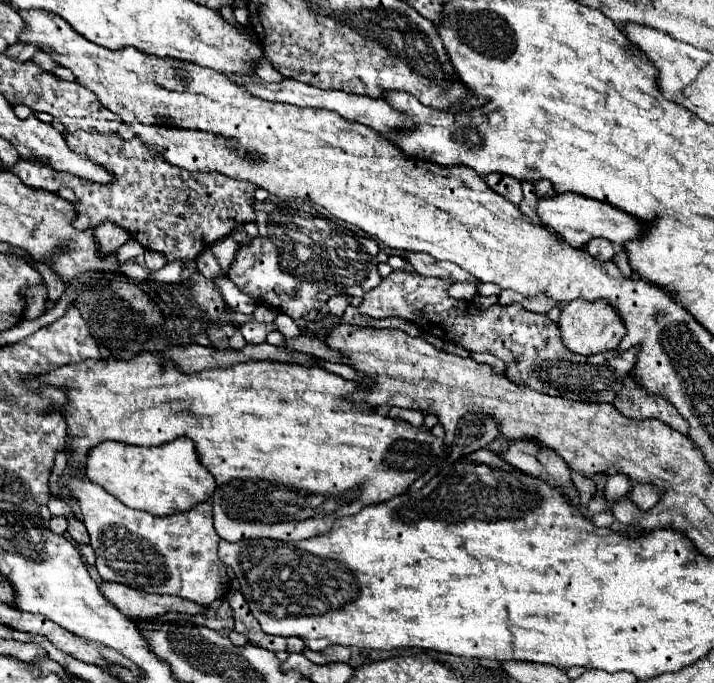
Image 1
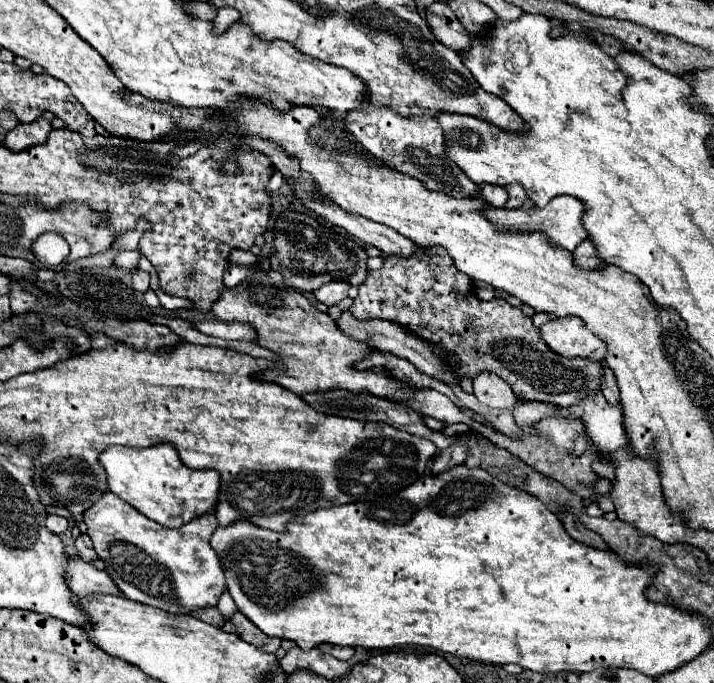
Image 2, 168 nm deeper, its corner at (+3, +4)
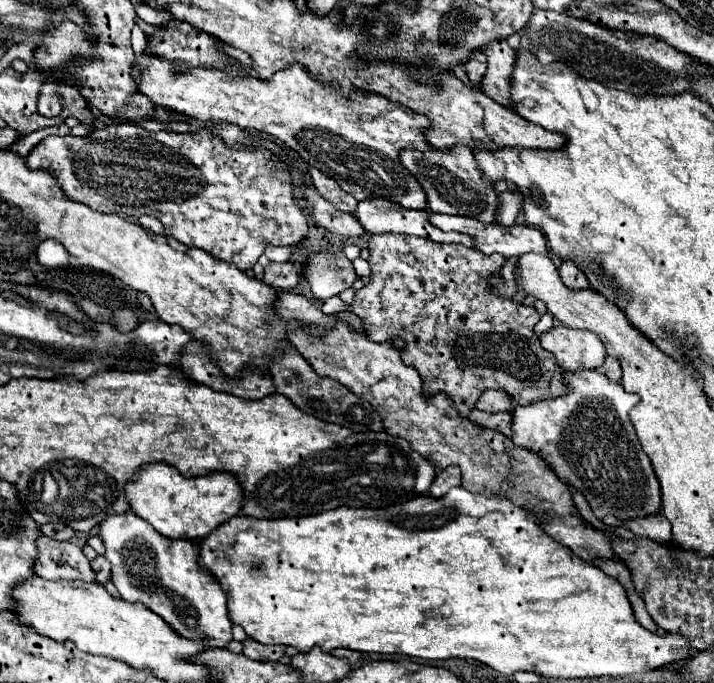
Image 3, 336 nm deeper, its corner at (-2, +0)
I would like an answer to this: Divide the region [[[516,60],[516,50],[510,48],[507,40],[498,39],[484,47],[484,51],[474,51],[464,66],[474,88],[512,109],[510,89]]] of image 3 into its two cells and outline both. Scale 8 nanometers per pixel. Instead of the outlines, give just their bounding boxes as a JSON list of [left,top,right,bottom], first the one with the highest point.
[[479,39,517,109],[464,51,488,88]]

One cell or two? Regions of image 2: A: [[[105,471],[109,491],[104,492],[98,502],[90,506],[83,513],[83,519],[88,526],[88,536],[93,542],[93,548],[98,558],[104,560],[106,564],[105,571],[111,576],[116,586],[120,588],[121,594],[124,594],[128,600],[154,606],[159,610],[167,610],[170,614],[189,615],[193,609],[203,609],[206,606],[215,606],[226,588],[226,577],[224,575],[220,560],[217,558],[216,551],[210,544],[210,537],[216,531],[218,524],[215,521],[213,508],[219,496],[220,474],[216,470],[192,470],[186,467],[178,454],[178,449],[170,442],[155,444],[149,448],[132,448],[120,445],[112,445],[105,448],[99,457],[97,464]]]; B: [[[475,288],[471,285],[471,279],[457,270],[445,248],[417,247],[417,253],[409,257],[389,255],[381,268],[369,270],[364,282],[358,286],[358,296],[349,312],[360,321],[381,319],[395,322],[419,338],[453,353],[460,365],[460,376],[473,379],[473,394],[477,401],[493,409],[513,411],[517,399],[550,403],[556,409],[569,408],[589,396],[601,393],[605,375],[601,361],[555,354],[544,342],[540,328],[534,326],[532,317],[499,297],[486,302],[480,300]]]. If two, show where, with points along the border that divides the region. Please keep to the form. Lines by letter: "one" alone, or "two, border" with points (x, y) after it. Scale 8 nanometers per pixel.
A: two, border (109, 491), (115, 493), (141, 513), (166, 527), (177, 527), (202, 513), (212, 511)
B: two, border (472, 378), (485, 370), (496, 373), (511, 387), (517, 398)

